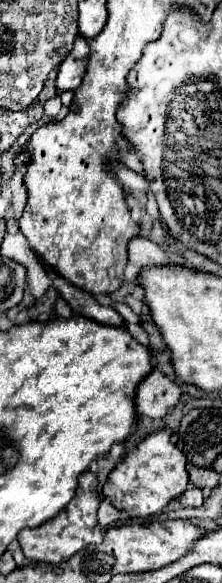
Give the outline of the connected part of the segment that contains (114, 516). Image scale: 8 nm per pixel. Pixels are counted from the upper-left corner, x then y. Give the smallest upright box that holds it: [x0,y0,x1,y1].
[98,501,120,527]

